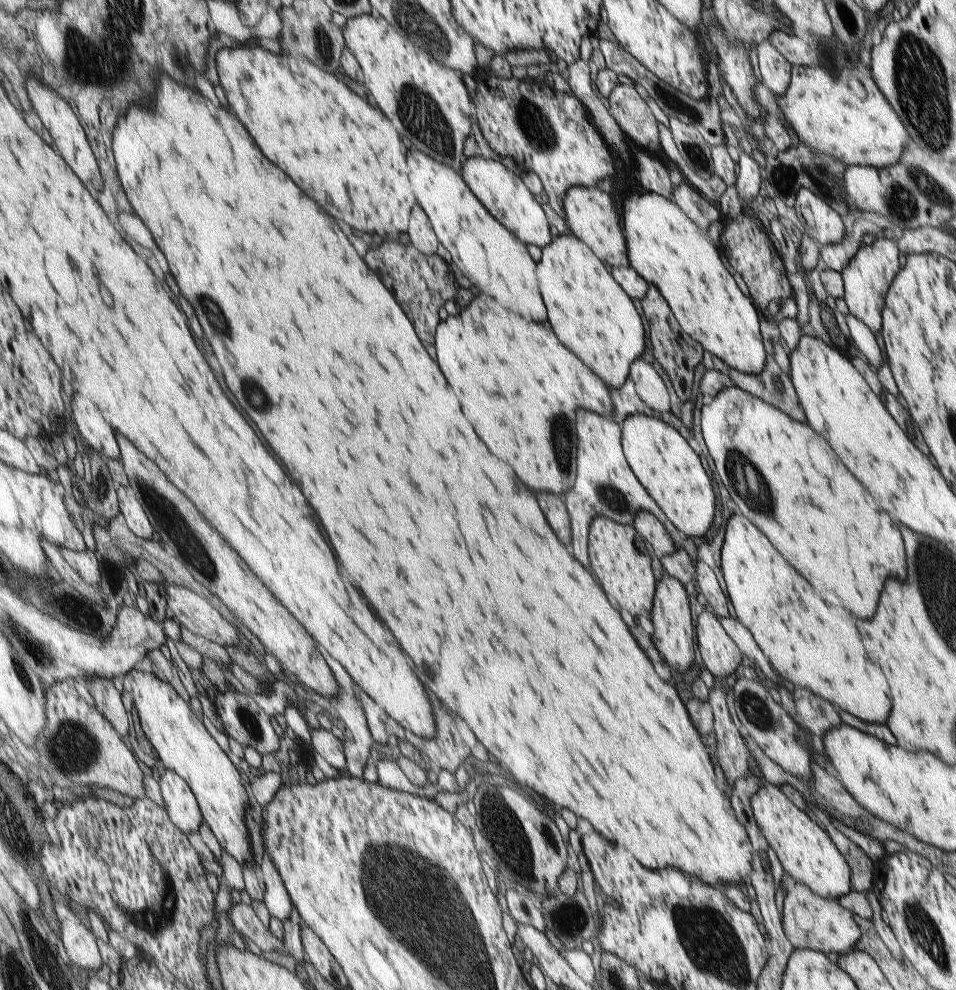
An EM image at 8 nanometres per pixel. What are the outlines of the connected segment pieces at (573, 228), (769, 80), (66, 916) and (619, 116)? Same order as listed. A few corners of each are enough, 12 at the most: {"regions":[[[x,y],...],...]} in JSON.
{"regions":[[[572,186],[566,225],[608,266],[629,266],[610,193]],[[762,40],[756,50],[763,85],[775,96],[791,82],[790,62]],[[58,902],[62,939],[81,969],[100,971],[104,960],[94,932]],[[616,84],[609,112],[627,141],[665,160],[658,122],[636,88]]]}

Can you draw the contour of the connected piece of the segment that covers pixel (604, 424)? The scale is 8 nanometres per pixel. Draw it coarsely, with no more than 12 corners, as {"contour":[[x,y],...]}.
{"contour":[[575,413],[576,481],[568,493],[572,550],[590,566],[600,516],[633,525],[654,514],[683,535],[630,469],[620,426]]}

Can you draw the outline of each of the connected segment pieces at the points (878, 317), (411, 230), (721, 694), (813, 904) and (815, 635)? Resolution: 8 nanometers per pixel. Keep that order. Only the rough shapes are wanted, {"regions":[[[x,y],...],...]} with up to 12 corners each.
{"regions":[[[863,243],[841,273],[850,314],[883,330],[898,246]],[[416,204],[406,232],[424,255],[437,254],[429,217]],[[716,679],[708,691],[718,764],[728,786],[750,772],[751,755]],[[806,884],[786,891],[793,948],[834,957],[855,949],[856,916]],[[730,516],[728,598],[780,676],[886,724],[856,618]]]}

